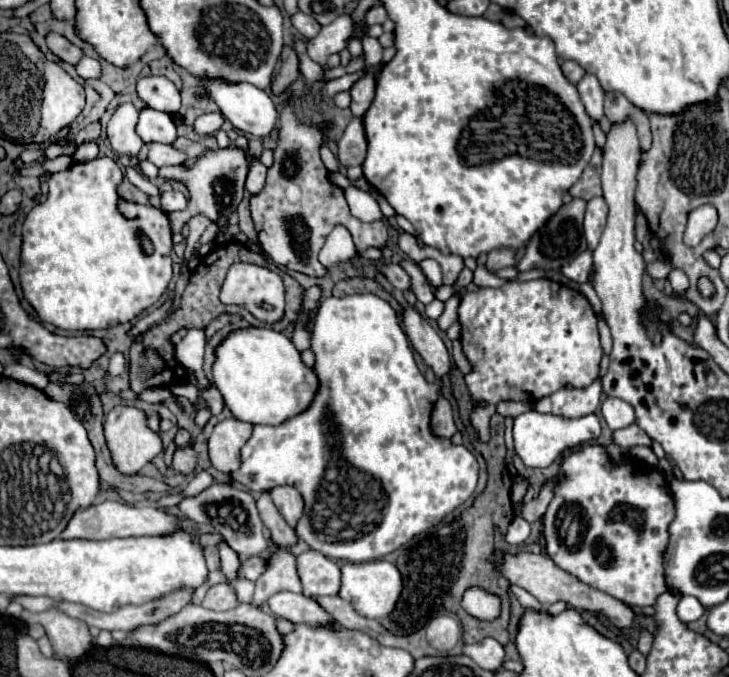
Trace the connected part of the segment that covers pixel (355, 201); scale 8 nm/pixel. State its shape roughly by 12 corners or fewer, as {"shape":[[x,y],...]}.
{"shape":[[347,188],[351,214],[361,222],[383,218],[371,194]]}

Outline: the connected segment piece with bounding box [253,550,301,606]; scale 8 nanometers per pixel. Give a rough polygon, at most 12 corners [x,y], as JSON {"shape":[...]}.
{"shape":[[281,550],[257,580],[253,604],[279,592],[301,592],[295,556]]}

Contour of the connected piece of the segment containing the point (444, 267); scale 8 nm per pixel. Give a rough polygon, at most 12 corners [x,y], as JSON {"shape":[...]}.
{"shape":[[433,252],[443,272],[443,282],[451,284],[463,268],[461,256]]}

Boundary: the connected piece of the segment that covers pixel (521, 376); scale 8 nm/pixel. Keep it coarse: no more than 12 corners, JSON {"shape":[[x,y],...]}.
{"shape":[[557,280],[459,302],[471,424],[499,402],[585,388],[603,356],[589,300]]}

